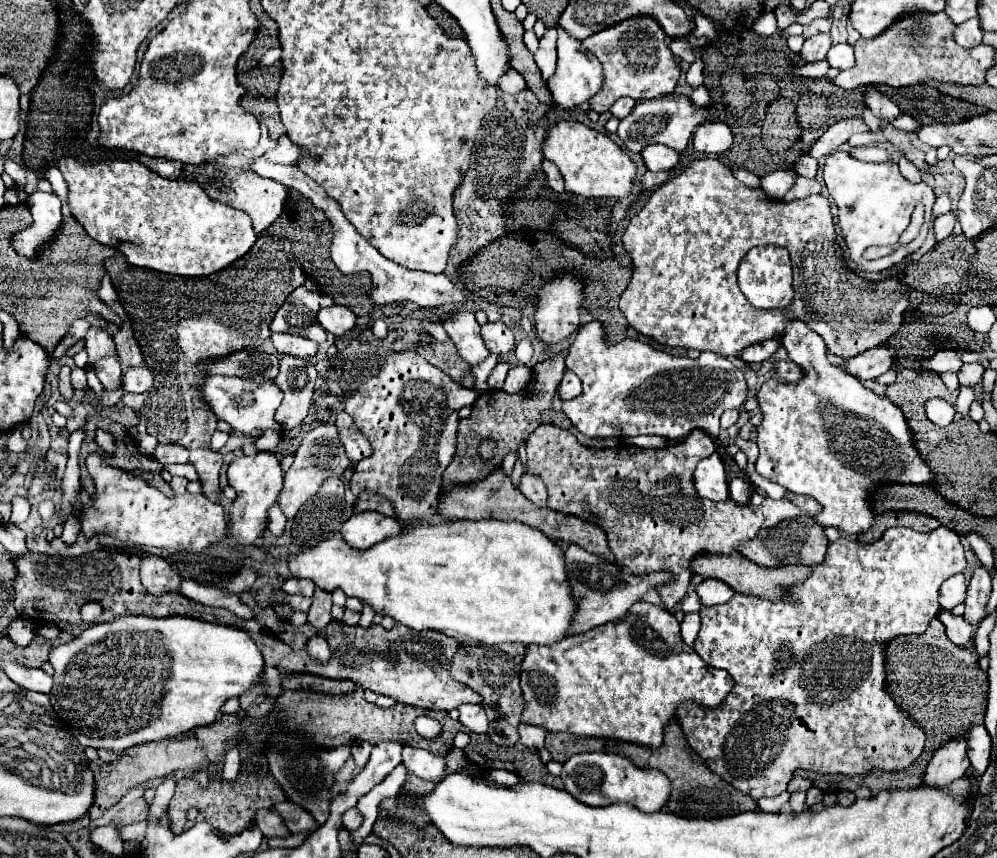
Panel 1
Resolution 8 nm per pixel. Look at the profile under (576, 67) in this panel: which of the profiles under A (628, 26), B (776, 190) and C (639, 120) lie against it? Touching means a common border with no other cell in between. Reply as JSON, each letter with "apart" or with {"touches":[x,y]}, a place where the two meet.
{"A":{"touches":[598,62]},"B":"apart","C":"apart"}

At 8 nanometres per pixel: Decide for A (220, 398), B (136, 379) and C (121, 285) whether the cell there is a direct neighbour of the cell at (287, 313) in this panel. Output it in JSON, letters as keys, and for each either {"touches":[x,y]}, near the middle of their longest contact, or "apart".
{"A":"apart","B":"apart","C":{"touches":[280,307]}}

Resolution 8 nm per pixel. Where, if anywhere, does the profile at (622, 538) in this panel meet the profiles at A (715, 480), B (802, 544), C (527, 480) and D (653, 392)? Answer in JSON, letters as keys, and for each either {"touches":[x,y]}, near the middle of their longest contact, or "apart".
{"A":{"touches":[694,485]},"B":{"touches":[748,541]},"C":{"touches":[542,482]},"D":{"touches":[691,432]}}

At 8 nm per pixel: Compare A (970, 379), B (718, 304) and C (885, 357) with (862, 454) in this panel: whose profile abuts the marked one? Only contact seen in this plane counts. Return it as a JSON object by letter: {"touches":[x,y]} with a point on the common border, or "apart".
{"A":"apart","B":{"touches":[808,326]},"C":{"touches":[850,373]}}

